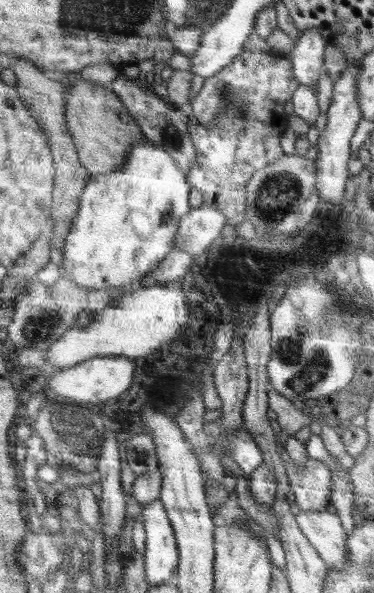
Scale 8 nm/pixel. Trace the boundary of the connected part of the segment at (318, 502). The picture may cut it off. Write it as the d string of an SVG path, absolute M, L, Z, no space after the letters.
M308 457L306 464L298 468L296 463L289 459L286 462L285 473L294 492L294 502L300 511L330 509L330 469L324 462Z

